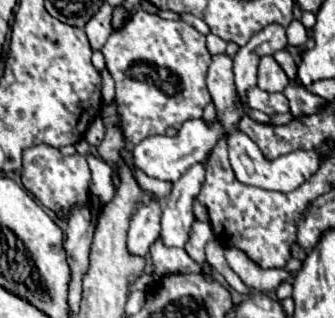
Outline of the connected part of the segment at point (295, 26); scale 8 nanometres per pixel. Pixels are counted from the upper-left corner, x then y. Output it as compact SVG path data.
M292 20L290 24L288 24L288 28L286 28L286 36L288 36L288 42L292 44L292 46L304 46L304 42L308 40L308 32L306 32L306 28L304 28L304 24L300 22L300 20Z

